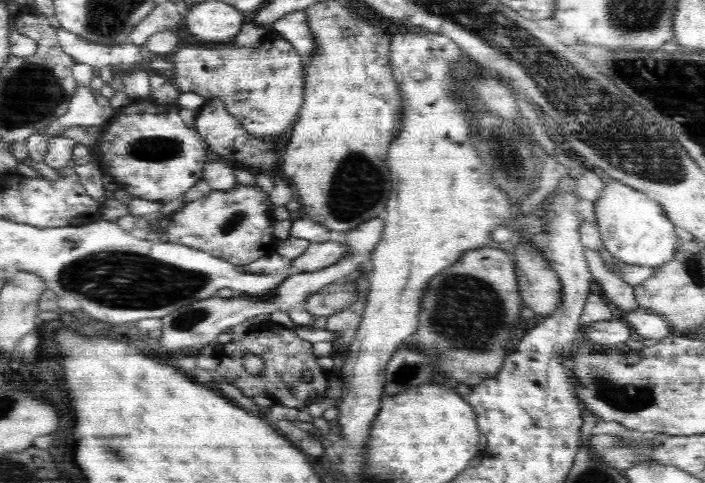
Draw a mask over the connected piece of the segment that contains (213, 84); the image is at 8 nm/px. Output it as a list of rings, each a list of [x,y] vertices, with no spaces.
[[[276,32],[264,35],[256,47],[242,48],[199,48],[196,46],[180,46],[174,57],[174,72],[172,80],[181,93],[193,92],[206,100],[218,99],[226,106],[226,111],[243,124],[242,128],[251,136],[268,140],[282,134],[290,128],[303,106],[305,98],[304,79],[306,64],[294,49],[292,44],[280,37]]]

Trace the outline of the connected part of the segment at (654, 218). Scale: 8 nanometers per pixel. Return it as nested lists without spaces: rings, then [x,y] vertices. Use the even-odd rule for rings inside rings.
[[[613,179],[604,184],[604,190],[596,200],[594,208],[600,238],[613,257],[626,264],[653,269],[674,260],[680,230],[668,218],[660,203],[648,198],[643,192]]]

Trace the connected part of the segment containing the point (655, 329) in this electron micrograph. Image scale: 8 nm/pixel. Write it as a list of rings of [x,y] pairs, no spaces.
[[[640,306],[634,312],[623,315],[622,320],[629,324],[643,340],[662,342],[672,333],[669,324],[662,320],[659,314],[642,309]]]

